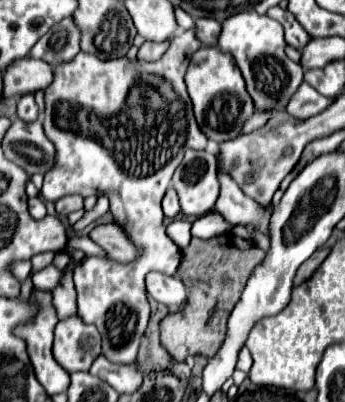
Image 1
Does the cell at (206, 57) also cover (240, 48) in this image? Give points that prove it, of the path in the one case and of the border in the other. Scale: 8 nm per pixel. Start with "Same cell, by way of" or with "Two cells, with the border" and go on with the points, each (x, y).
Two cells, with the border (218, 46), (224, 53), (233, 55), (236, 65), (245, 79), (248, 95), (252, 98), (256, 111)

